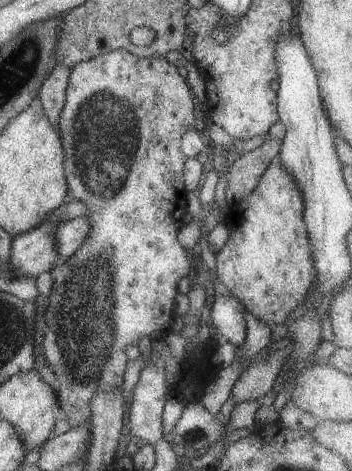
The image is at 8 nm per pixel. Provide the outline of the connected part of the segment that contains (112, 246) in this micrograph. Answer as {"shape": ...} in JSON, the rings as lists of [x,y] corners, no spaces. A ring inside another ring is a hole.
{"shape":[[[115,49],[111,52],[97,55],[79,61],[70,69],[65,89],[65,100],[59,113],[59,120],[55,126],[59,134],[61,148],[64,154],[64,175],[66,186],[73,198],[80,200],[88,206],[88,214],[85,215],[90,222],[90,231],[83,244],[65,262],[56,264],[50,270],[53,280],[51,293],[43,318],[45,318],[45,336],[43,336],[42,347],[45,364],[49,364],[59,383],[56,393],[59,416],[71,427],[89,424],[90,410],[89,399],[94,392],[121,387],[125,363],[124,348],[128,344],[137,344],[139,336],[147,335],[150,340],[161,340],[171,331],[169,324],[171,319],[177,316],[173,312],[173,298],[177,291],[177,282],[192,272],[188,261],[188,252],[176,239],[177,231],[183,223],[186,213],[187,201],[185,200],[185,187],[182,181],[184,162],[188,159],[179,149],[179,139],[189,129],[193,129],[192,102],[189,86],[177,73],[165,57],[138,57],[123,49]]]}

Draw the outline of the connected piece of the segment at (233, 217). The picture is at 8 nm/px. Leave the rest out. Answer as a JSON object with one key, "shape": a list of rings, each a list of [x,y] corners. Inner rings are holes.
{"shape":[[[274,160],[265,167],[257,186],[240,200],[239,210],[241,213],[229,213],[224,224],[228,237],[214,256],[217,278],[256,319],[268,324],[281,324],[297,308],[297,304],[304,302],[304,295],[314,279],[300,192],[291,175],[279,161]]]}

